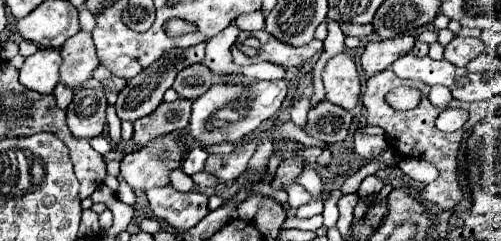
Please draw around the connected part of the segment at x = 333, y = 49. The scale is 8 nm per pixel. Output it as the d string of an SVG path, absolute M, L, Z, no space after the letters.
M328 21L328 37L324 39L324 51L322 51L322 55L318 57L318 61L314 63L314 97L312 97L312 105L316 105L316 103L320 103L322 99L324 99L324 95L322 95L322 79L320 79L320 75L322 75L322 69L324 69L324 65L326 65L326 61L330 59L330 57L334 57L334 55L338 55L338 53L342 53L344 51L344 33L340 31L340 25L336 23L336 21Z

